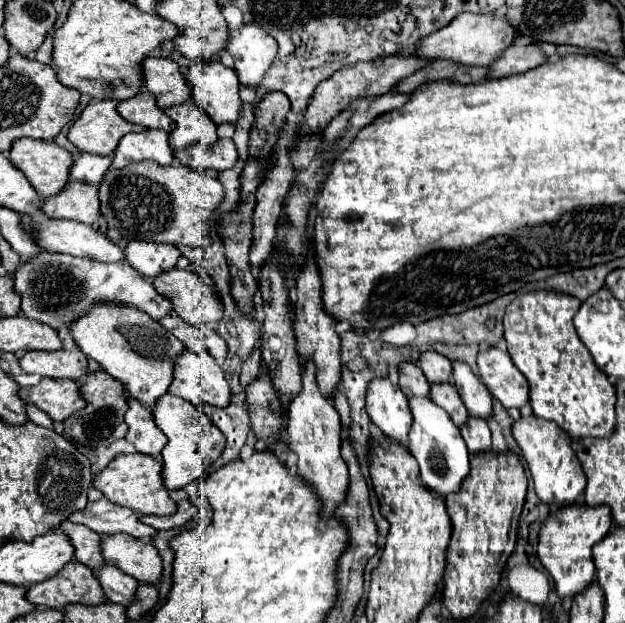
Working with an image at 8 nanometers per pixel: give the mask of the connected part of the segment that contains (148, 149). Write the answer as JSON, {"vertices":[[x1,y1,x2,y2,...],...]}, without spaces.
{"vertices":[[145,129,141,133,127,133,113,155,113,167,125,167,131,161,153,159,159,165,173,161,173,149,167,143,167,133,159,129]]}

